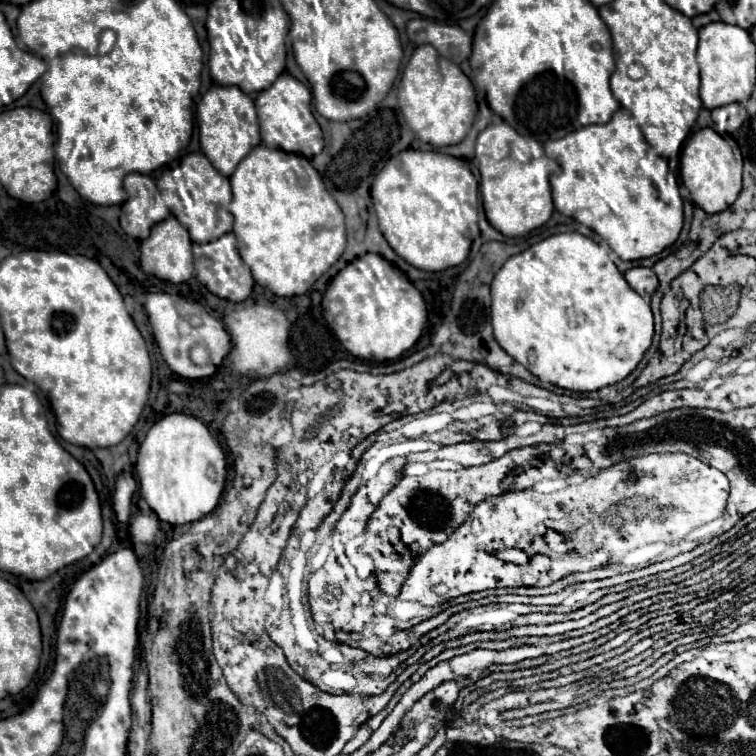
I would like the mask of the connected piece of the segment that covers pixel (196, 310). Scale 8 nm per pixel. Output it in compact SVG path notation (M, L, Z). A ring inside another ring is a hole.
M148 293L146 303L144 303L144 311L148 313L148 319L150 319L150 325L154 329L154 337L156 337L156 343L160 347L164 361L168 363L168 367L176 375L180 375L184 379L210 377L218 369L218 365L222 363L226 353L230 351L230 335L226 333L222 323L216 321L214 317L210 317L208 313L204 313L202 307L194 301L188 301L180 295ZM194 347L202 347L206 351L206 355L208 355L206 363L196 365L190 359L190 351Z

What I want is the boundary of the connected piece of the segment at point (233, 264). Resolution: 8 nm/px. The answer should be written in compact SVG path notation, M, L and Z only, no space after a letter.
M232 233L222 235L220 239L204 245L194 245L194 269L196 269L196 279L208 287L214 295L228 299L228 301L244 301L254 287L254 279L250 275L250 269L244 265L238 249L236 249L236 237Z

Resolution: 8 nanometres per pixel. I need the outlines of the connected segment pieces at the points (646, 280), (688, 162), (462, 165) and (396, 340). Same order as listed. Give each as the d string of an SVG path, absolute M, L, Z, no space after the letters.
M646 267L628 269L628 271L624 273L624 277L626 277L628 285L630 285L636 293L640 293L642 297L650 297L650 295L656 291L656 287L658 287L658 277L654 275L652 269L646 269Z
M706 127L686 140L680 155L680 178L700 209L706 213L720 213L736 201L742 189L743 164L744 159L736 141L731 136L718 135L712 127Z
M406 149L394 155L372 183L372 203L380 231L388 245L410 265L422 271L444 271L466 261L472 242L479 235L479 183L468 163L438 151Z
M376 253L354 259L330 280L322 297L322 309L342 347L354 357L368 361L394 361L402 357L416 345L427 324L420 291L398 267Z

